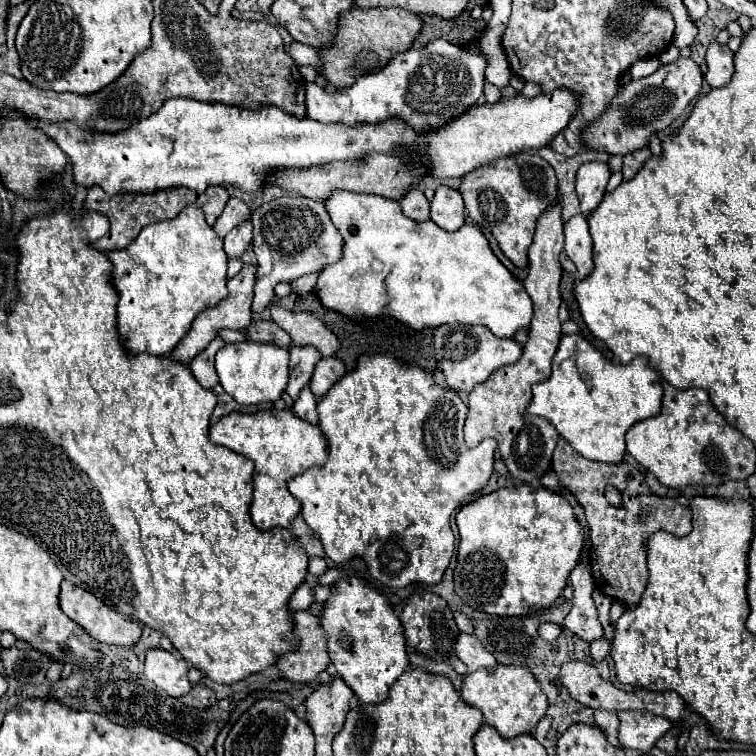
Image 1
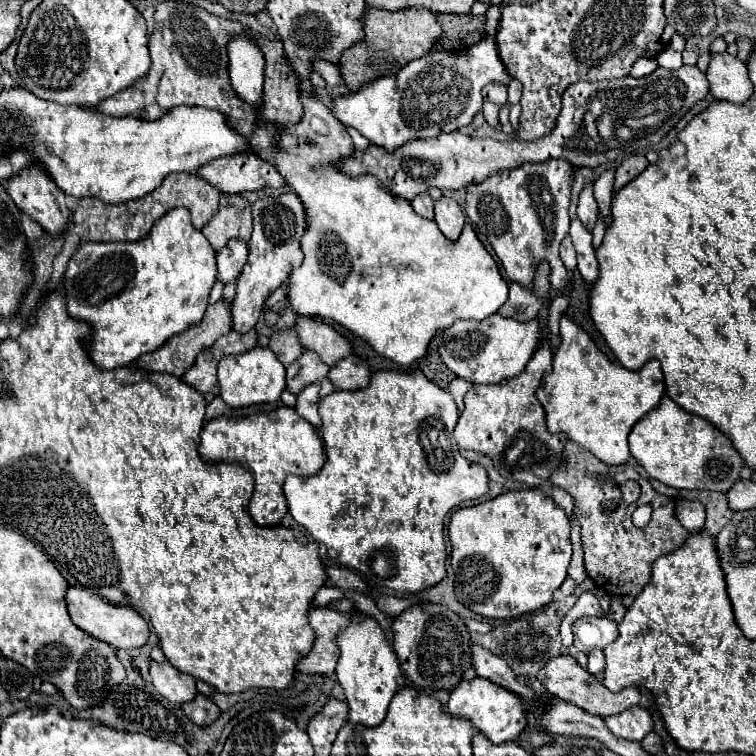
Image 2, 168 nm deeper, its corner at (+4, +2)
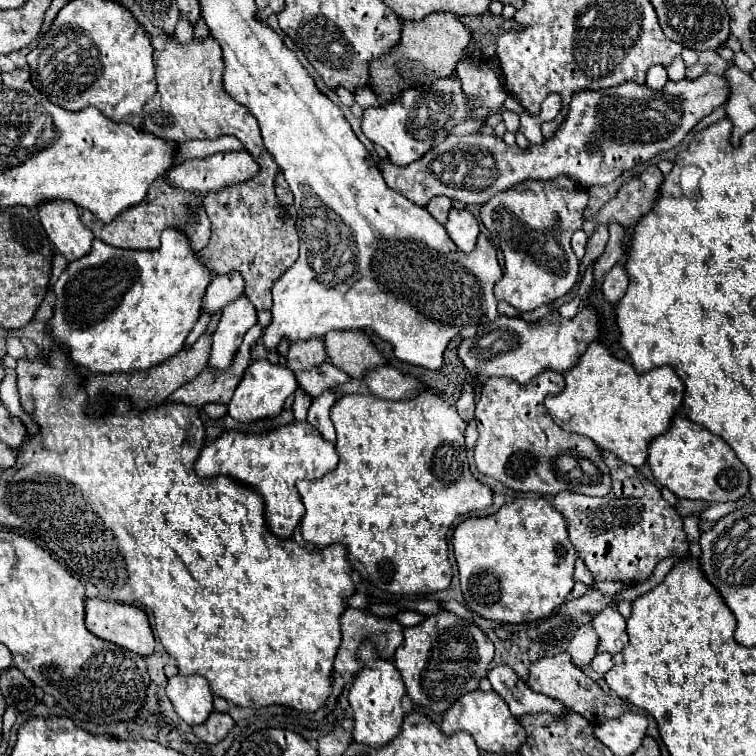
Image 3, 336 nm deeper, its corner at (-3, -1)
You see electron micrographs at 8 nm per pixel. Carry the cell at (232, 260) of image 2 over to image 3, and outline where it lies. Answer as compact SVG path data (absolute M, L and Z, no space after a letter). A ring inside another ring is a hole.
M229 272L227 276L217 276L205 290L201 312L215 314L229 302L237 300L241 294L243 294L243 278L237 272Z

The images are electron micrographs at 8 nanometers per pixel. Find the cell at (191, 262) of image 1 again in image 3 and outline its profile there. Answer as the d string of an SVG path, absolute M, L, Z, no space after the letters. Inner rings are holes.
M167 228L161 234L159 250L121 250L107 246L101 240L93 240L91 252L67 264L53 284L57 300L47 324L51 326L53 342L67 348L67 354L77 368L103 374L145 372L175 356L183 348L187 334L199 318L199 296L203 296L207 282L211 282L211 272L199 264L199 258L191 252L187 238L173 228Z

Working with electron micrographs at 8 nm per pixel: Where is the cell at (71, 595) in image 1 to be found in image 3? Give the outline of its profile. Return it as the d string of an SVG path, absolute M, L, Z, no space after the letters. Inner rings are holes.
M89 598L85 602L87 606L87 614L85 614L85 622L87 622L87 628L107 640L107 642L115 642L139 656L149 656L153 654L153 648L155 648L155 636L151 632L151 626L149 626L149 618L147 614L137 608L137 606L131 606L131 604L121 604L121 602L109 602L109 600L99 600L99 598Z

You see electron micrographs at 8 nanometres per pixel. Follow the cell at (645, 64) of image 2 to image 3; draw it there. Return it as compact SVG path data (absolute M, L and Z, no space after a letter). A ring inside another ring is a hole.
M649 68L647 72L647 86L653 90L663 90L663 86L667 84L667 70L665 68Z

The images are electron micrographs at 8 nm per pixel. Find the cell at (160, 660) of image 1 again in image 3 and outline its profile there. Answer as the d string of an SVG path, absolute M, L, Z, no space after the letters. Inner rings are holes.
M177 674L169 678L167 696L171 698L177 714L191 726L203 724L213 712L213 694L203 676Z

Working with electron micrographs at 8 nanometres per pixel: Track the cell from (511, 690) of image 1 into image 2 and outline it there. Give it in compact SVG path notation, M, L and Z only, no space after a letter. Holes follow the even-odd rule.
M474 677L474 679L462 679L458 687L452 691L450 701L448 701L448 713L456 717L466 717L474 723L474 727L484 733L492 743L506 743L506 741L516 741L520 733L526 729L526 709L524 701L516 697L516 693L504 689L502 685L484 679L484 677Z

